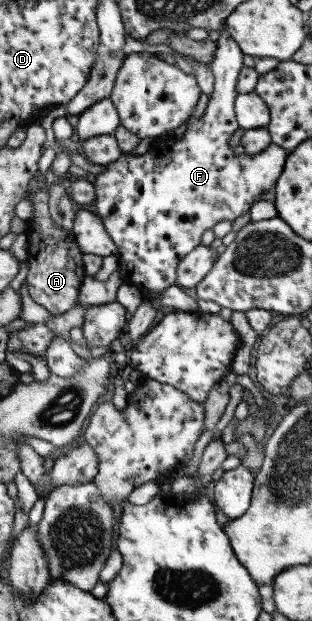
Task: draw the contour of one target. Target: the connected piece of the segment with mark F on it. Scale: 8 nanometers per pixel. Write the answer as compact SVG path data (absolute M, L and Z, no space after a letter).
M221 23L215 40L215 53L210 62L213 74L213 92L207 100L203 114L192 123L187 123L187 128L181 139L174 142L163 155L153 148L142 155L132 156L130 153L121 154L113 163L102 165L103 171L95 175L93 187L95 190L95 213L101 219L105 232L109 234L117 248L117 269L122 286L140 289L144 299L150 303L155 311L161 306L148 299L159 299L159 293L175 284L175 270L179 260L187 255L196 245L203 231L211 229L215 223L223 219L234 220L235 217L249 212L250 207L259 199L263 191L269 191L277 181L287 152L279 145L272 144L269 150L253 155L234 155L233 148L229 146L229 139L234 131L239 128L233 111L235 101L235 85L239 73L243 68L242 54L239 46L225 33L225 25Z

